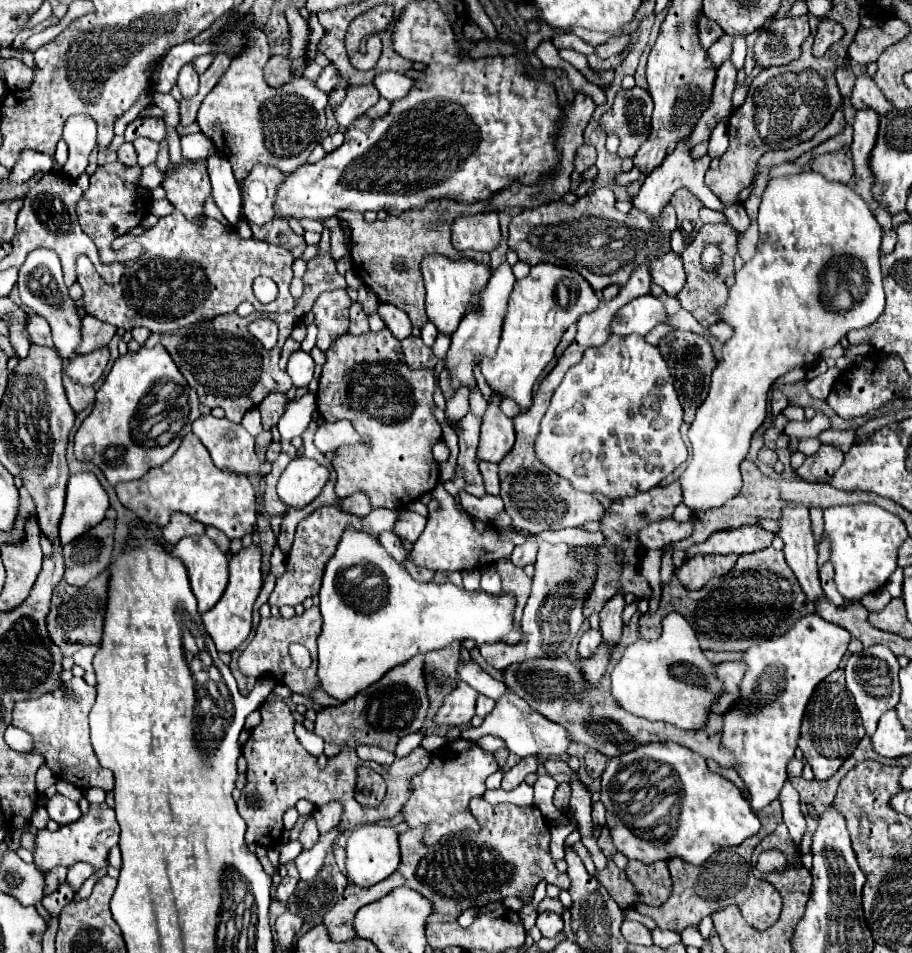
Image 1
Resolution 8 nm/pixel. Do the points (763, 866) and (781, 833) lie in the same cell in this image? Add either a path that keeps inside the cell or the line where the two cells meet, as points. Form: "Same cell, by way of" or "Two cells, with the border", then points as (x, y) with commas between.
Two cells, with the border (754, 862), (757, 861), (762, 852), (768, 850), (779, 850), (780, 852), (783, 852), (790, 862)

